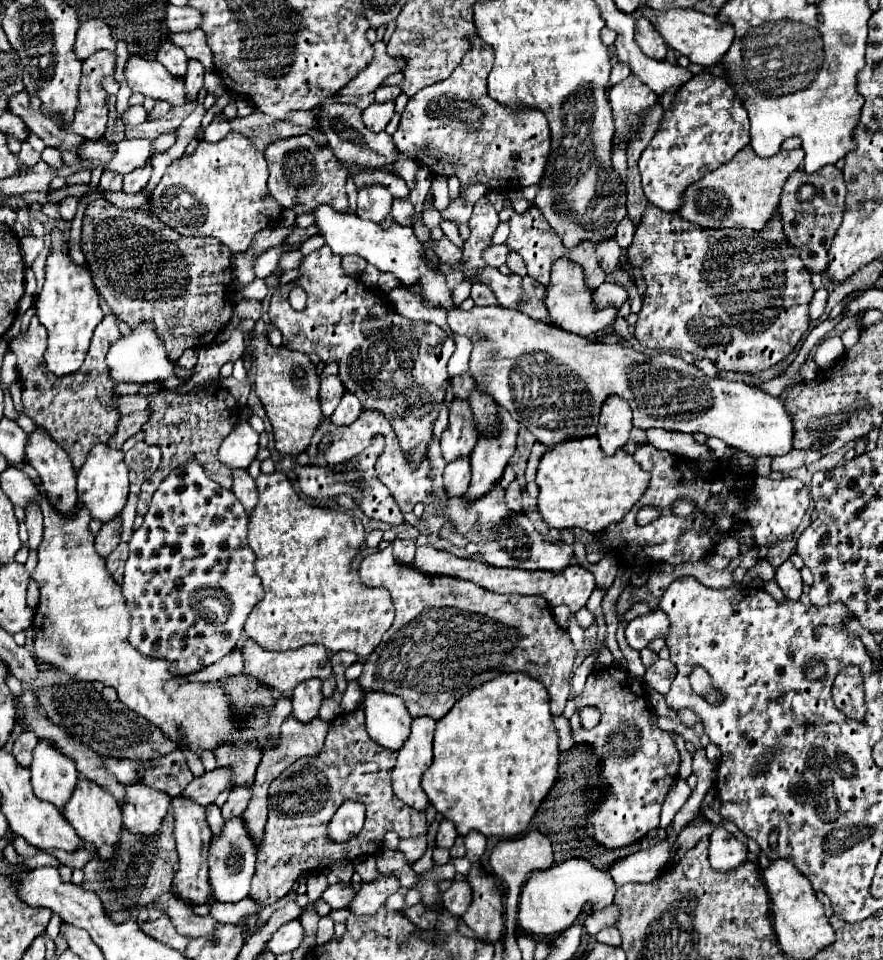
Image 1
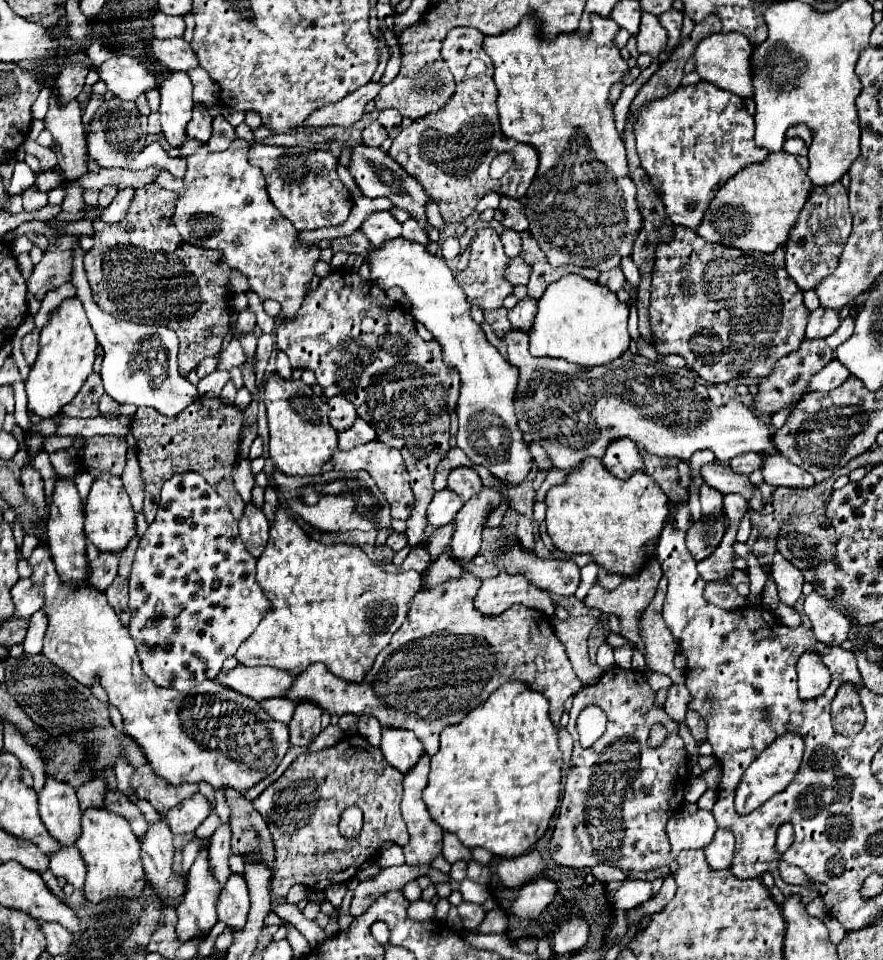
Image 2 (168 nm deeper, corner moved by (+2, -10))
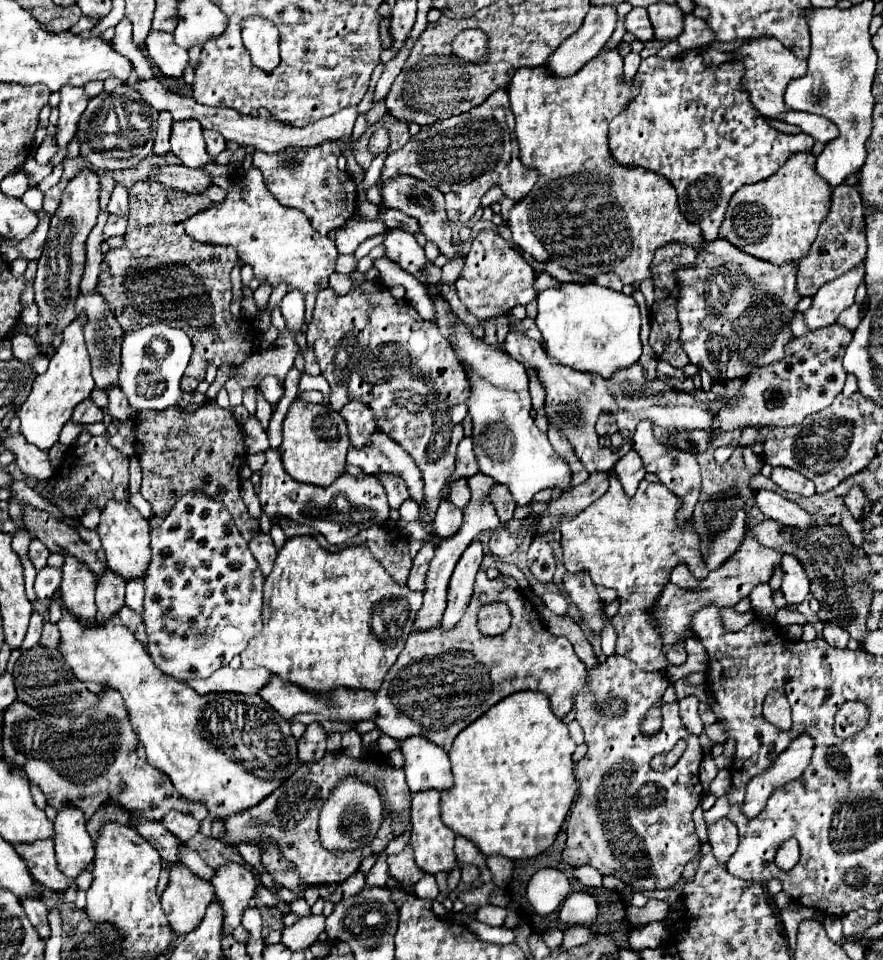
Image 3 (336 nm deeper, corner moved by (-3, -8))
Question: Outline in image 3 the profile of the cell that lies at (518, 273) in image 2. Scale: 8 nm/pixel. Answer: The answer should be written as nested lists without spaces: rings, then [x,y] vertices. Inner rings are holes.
[[[540,271],[540,273],[536,273],[536,281],[534,281],[534,285],[536,285],[538,291],[544,291],[544,289],[548,289],[548,287],[558,287],[560,281],[554,279],[550,273]]]

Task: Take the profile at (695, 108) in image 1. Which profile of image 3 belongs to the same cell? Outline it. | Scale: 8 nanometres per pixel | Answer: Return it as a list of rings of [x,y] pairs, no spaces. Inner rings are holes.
[[[686,51],[676,59],[660,59],[658,55],[652,55],[642,59],[640,75],[636,73],[636,81],[640,83],[638,95],[632,97],[624,111],[610,123],[608,143],[614,159],[622,165],[640,165],[666,177],[678,193],[678,207],[682,215],[686,221],[700,227],[706,241],[718,237],[726,205],[742,185],[774,175],[792,153],[812,151],[814,145],[814,139],[806,133],[786,135],[776,131],[760,113],[756,113],[748,95],[740,89],[740,79],[742,69],[738,63],[706,67],[702,55],[696,51]]]

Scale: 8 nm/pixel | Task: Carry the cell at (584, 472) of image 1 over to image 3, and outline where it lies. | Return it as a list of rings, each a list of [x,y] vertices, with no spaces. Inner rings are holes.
[[[612,471],[608,473],[608,481],[608,491],[590,507],[580,511],[576,517],[560,519],[558,529],[562,533],[564,565],[570,573],[584,569],[596,585],[618,591],[620,611],[612,619],[618,633],[616,653],[628,657],[644,671],[660,671],[668,667],[668,661],[660,649],[660,633],[646,613],[668,581],[672,567],[678,563],[686,563],[696,579],[704,579],[708,575],[708,569],[704,569],[700,559],[700,539],[692,531],[692,525],[676,525],[674,513],[682,505],[680,497],[676,497],[670,489],[664,489],[660,481],[640,481],[634,497],[624,493],[620,479]]]

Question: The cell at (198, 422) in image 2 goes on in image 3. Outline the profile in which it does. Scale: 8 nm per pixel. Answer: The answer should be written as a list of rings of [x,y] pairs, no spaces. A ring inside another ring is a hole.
[[[210,401],[202,403],[202,407],[190,415],[180,407],[138,415],[136,451],[144,471],[140,493],[152,505],[152,527],[162,525],[164,517],[184,491],[204,489],[228,507],[246,541],[260,529],[258,521],[248,513],[240,497],[240,467],[246,463],[246,447],[242,427],[232,411],[218,407],[216,401]]]

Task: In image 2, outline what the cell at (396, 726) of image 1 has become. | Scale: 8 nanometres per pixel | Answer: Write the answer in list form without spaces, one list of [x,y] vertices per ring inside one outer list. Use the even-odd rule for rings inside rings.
[[[383,727],[381,751],[387,763],[393,765],[403,775],[409,773],[425,755],[423,743],[417,739],[415,733],[403,729],[385,729],[385,727]]]

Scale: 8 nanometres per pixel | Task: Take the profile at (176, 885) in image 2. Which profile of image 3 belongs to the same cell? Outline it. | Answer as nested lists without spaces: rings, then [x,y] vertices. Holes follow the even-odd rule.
[[[180,861],[166,863],[164,869],[170,873],[170,881],[162,893],[162,909],[172,931],[184,935],[204,917],[208,903],[214,899],[214,889],[210,881],[194,875]]]

